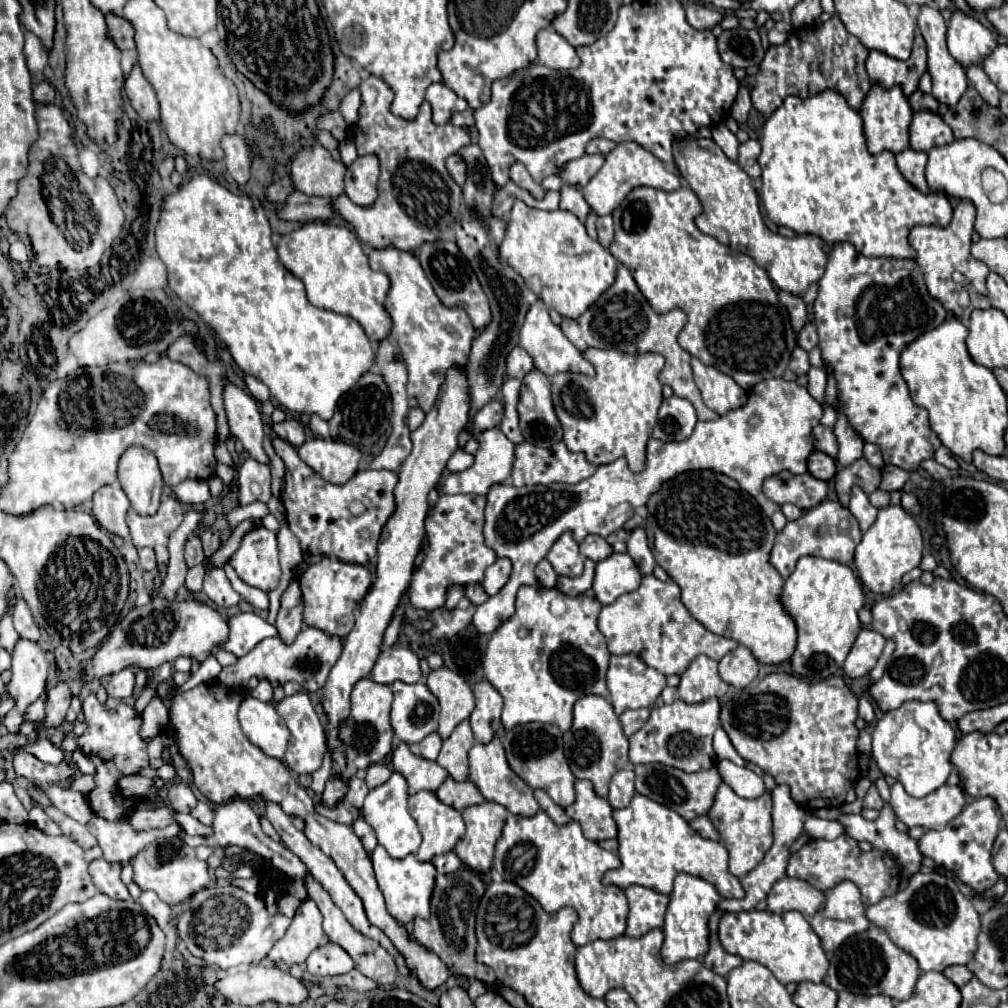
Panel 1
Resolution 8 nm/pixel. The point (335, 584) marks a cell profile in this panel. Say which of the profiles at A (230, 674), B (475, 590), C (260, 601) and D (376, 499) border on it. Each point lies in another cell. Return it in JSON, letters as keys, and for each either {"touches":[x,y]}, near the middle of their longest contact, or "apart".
{"A":{"touches":[325,632]},"B":"apart","C":"apart","D":{"touches":[341,560]}}

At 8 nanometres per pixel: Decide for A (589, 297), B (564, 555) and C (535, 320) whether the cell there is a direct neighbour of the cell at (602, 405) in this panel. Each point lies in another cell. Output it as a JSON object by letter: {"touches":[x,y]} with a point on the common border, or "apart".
{"A":"apart","B":"apart","C":{"touches":[580,373]}}

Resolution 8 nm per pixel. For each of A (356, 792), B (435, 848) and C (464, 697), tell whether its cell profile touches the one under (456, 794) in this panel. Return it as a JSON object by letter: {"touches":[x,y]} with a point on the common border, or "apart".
{"A":"apart","B":{"touches":[446,803]},"C":"apart"}

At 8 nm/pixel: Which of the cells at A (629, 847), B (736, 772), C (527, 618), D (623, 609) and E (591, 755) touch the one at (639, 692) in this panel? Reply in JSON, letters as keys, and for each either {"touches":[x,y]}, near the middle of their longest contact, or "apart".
{"A":"apart","B":"apart","C":{"touches":[605,677]},"D":{"touches":[642,660]},"E":{"touches":[613,707]}}

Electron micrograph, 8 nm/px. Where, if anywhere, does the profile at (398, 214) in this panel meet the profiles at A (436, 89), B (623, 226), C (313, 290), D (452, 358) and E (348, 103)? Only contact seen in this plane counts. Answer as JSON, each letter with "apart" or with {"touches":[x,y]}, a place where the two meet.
{"A":{"touches":[431,114]},"B":"apart","C":{"touches":[356,234]},"D":{"touches":[393,247]},"E":{"touches":[360,107]}}

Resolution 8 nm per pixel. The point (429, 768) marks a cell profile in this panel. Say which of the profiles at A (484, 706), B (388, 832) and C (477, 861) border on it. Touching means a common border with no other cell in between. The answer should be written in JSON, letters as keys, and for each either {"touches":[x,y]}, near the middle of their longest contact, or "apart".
{"A":"apart","B":{"touches":[404,778]},"C":"apart"}

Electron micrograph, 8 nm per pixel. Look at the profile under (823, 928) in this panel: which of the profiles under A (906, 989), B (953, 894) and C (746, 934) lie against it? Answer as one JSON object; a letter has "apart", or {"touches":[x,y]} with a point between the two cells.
{"A":{"touches":[850,936]},"B":{"touches":[867,916]},"C":{"touches":[817,935]}}

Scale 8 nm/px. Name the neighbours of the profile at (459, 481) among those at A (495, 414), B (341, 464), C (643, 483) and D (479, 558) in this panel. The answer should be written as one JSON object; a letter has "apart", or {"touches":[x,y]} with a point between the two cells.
{"A":{"touches":[486,428]},"B":"apart","C":{"touches":[495,484]},"D":{"touches":[463,493]}}

